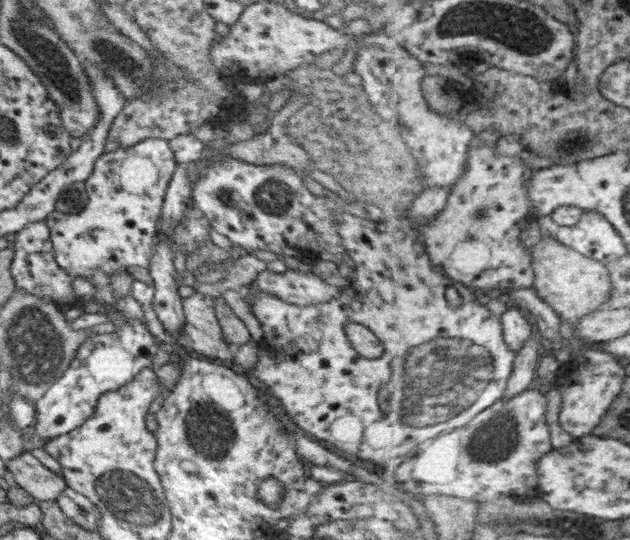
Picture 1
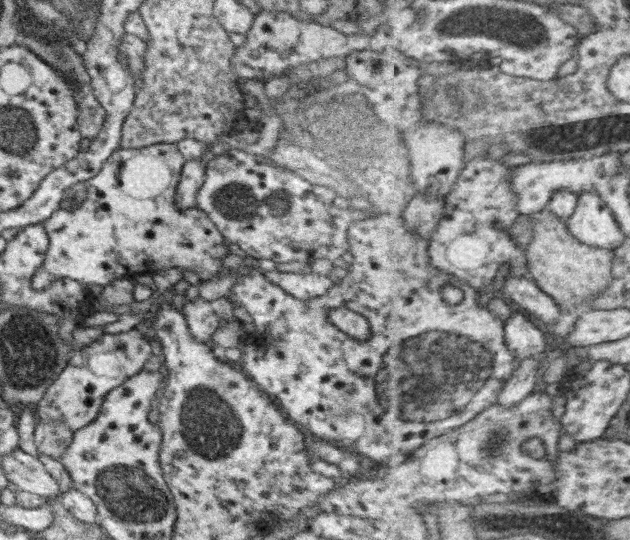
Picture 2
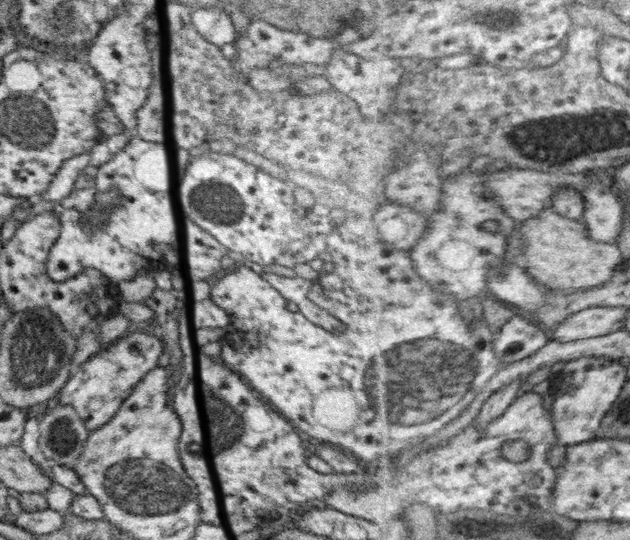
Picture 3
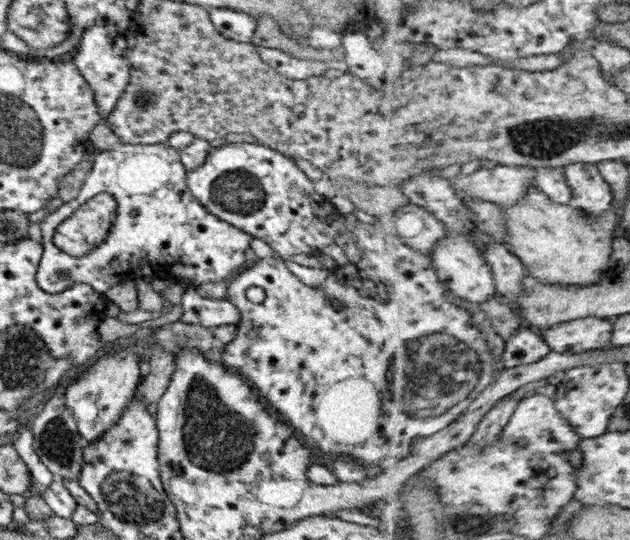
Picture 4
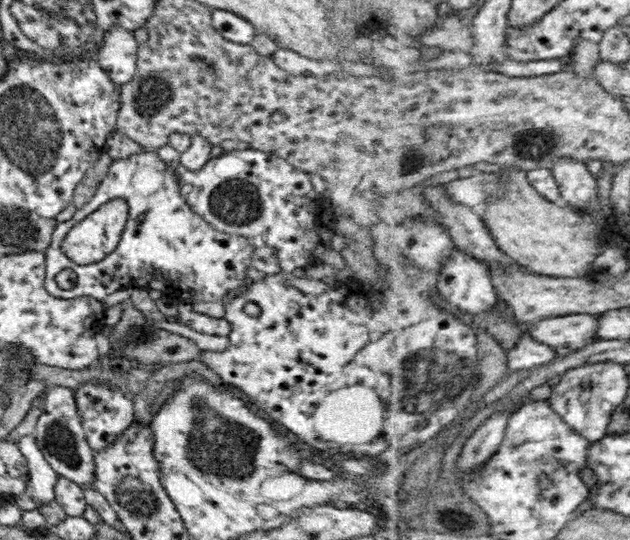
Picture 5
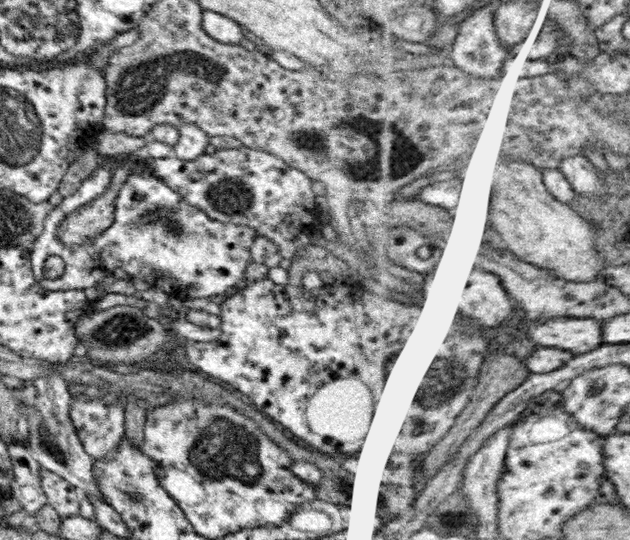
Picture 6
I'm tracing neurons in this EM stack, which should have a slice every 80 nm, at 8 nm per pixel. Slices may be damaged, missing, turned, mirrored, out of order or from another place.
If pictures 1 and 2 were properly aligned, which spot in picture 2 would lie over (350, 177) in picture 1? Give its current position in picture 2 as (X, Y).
(354, 179)

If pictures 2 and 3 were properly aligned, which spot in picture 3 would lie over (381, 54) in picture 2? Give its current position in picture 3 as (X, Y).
(368, 59)

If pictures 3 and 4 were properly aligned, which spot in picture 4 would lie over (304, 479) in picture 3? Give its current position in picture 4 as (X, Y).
(306, 491)

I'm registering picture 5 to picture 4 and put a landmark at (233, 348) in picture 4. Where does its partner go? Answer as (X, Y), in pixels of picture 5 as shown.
(228, 359)

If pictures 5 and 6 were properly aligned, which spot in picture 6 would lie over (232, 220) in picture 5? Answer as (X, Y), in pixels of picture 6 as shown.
(225, 214)

